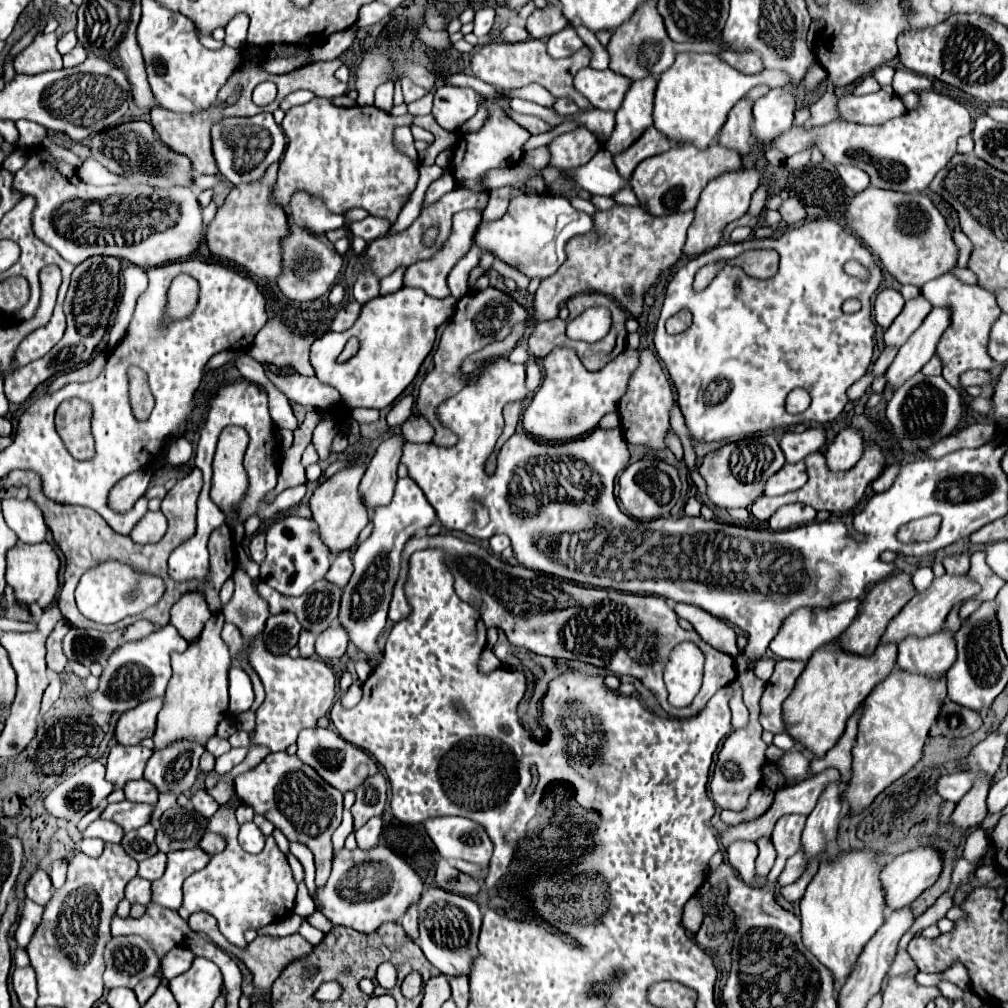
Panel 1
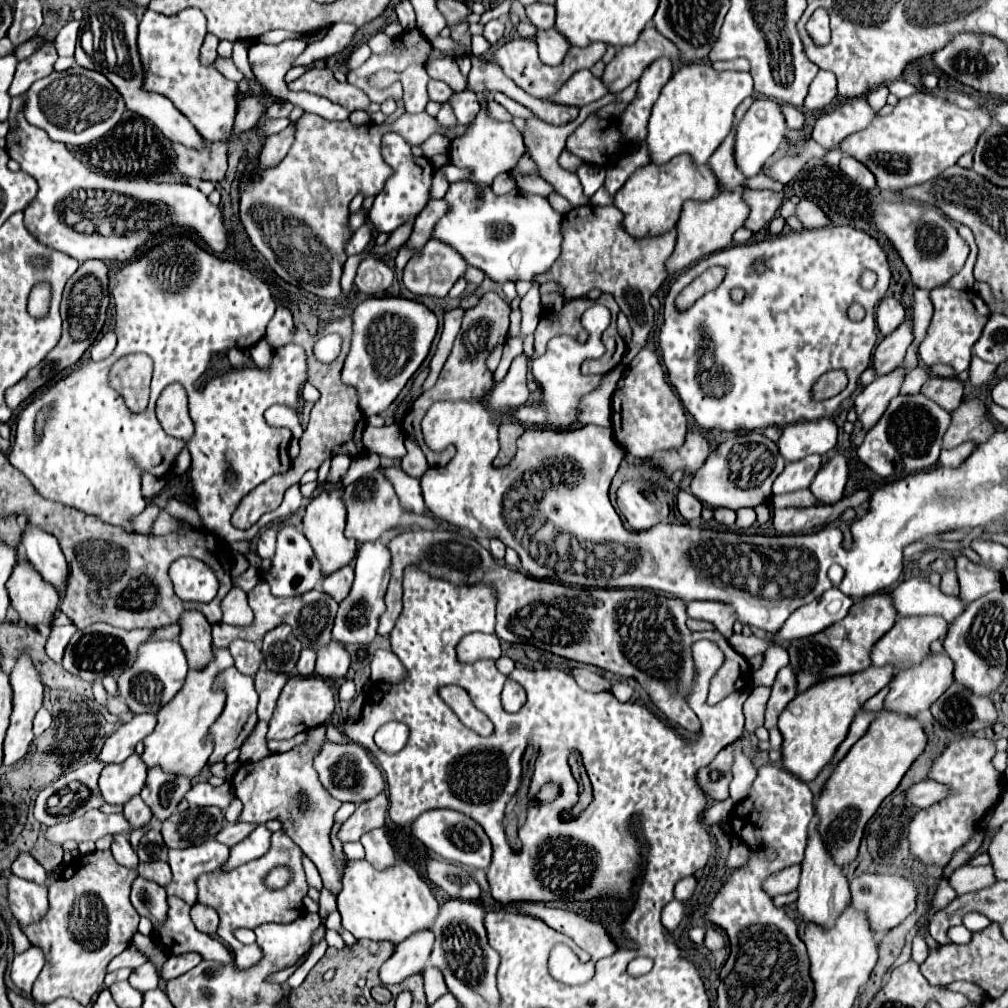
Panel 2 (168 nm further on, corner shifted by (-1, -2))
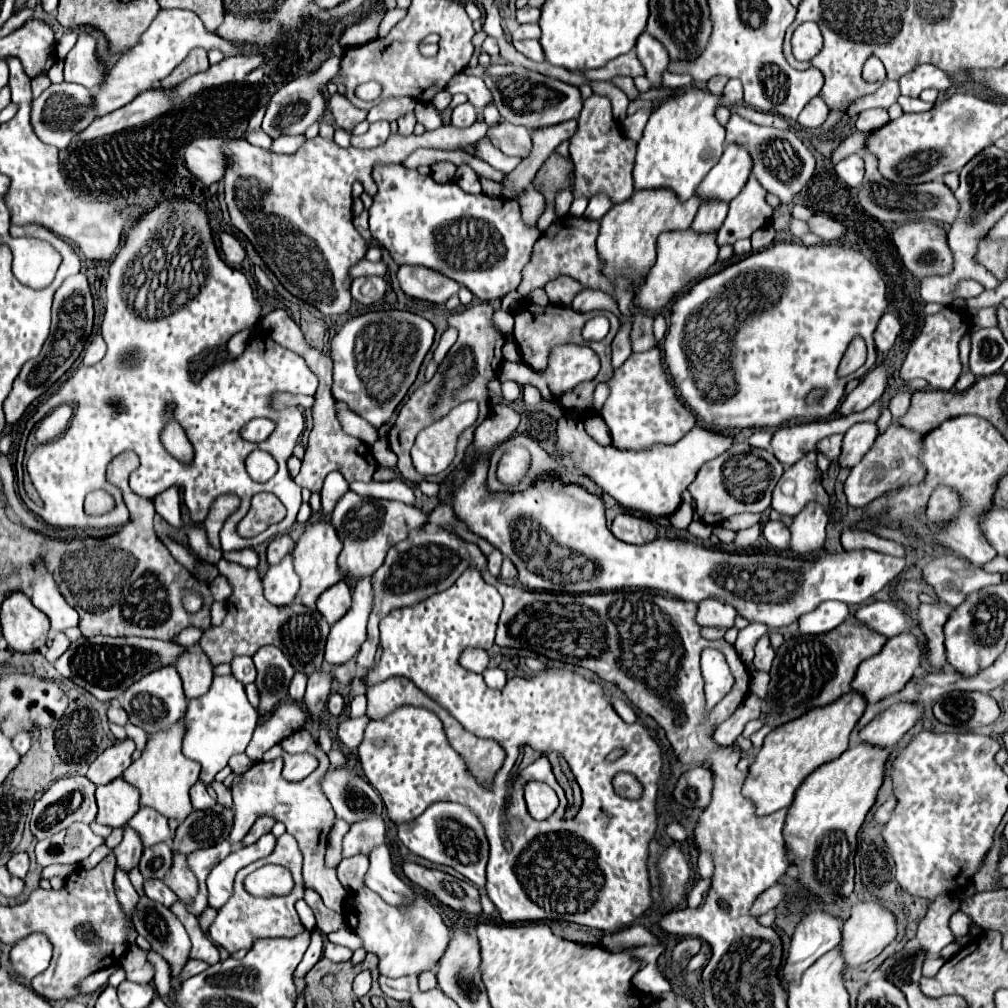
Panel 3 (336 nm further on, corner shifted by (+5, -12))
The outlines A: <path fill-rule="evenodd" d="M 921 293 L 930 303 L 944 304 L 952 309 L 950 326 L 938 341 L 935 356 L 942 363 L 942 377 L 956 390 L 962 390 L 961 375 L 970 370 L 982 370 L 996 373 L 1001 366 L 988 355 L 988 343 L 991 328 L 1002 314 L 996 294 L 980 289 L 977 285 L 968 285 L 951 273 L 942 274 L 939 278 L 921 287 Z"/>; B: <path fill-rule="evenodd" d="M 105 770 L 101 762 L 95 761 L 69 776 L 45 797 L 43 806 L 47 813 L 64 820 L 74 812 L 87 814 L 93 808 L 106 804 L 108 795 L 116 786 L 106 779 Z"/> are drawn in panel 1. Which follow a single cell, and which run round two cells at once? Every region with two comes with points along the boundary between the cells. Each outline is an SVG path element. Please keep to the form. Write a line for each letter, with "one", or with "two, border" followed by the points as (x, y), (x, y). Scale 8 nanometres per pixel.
A: one
B: one

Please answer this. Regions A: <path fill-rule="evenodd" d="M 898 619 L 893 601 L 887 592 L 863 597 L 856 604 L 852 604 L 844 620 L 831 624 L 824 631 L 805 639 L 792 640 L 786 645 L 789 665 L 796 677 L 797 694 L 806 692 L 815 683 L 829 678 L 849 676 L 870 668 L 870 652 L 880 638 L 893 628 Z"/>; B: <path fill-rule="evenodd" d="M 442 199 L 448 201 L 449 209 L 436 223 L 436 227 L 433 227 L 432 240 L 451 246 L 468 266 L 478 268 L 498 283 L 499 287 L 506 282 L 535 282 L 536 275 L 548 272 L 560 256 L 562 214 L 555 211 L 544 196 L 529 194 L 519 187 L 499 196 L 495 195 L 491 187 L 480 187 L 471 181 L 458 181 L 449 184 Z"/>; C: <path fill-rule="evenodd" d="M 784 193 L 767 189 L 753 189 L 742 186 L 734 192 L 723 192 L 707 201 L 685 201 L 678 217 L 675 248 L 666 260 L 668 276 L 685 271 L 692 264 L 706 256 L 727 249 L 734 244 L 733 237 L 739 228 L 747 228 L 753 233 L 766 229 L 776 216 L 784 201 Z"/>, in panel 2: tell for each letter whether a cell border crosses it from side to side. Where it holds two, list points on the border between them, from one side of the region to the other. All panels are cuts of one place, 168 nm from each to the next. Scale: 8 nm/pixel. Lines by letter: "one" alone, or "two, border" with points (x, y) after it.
A: one
B: one
C: two, border (742, 189), (742, 200), (748, 208), (743, 226)

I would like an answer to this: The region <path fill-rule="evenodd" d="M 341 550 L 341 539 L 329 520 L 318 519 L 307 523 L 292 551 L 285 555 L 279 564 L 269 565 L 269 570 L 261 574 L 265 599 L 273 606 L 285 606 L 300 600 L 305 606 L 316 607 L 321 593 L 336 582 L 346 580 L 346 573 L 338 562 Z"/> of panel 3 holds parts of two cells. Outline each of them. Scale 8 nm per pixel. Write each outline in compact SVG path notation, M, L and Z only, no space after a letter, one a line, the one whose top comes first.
M318 519L307 523L305 531L299 541L294 544L291 551L294 561L294 569L300 578L300 587L297 600L305 606L316 607L316 601L321 593L340 580L346 580L346 573L339 566L338 556L342 550L342 542L337 531L329 520Z
M288 553L276 565L261 574L265 599L273 606L285 606L296 601L299 593L300 578L295 572L292 553Z

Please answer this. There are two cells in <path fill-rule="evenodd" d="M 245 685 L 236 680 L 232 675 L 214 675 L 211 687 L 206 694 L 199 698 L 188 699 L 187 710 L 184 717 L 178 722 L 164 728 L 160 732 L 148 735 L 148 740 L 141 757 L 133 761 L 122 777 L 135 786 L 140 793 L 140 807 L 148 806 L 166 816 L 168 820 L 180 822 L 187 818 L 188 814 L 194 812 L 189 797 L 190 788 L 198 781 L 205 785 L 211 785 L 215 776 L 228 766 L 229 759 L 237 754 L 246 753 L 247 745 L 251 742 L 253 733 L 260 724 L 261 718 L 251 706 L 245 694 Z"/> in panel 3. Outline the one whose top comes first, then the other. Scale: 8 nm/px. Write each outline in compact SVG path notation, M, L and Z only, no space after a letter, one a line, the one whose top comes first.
M214 675L211 687L199 698L188 699L184 714L187 733L183 737L182 754L201 765L199 781L211 785L215 776L228 766L229 759L246 753L261 718L245 694L245 685L232 675Z
M184 717L160 732L148 735L141 757L133 761L122 777L135 786L140 793L140 807L148 806L166 816L168 820L180 822L194 812L189 797L190 788L199 781L201 765L182 754L183 737L187 733Z

